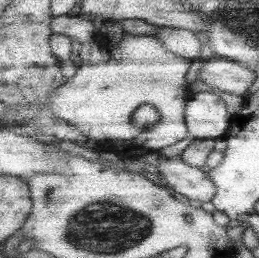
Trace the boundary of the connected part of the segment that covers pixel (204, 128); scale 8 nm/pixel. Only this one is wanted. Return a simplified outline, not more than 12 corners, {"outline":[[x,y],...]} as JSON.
{"outline":[[217,92],[187,104],[193,140],[223,138],[233,116]]}

